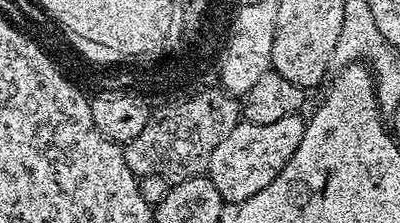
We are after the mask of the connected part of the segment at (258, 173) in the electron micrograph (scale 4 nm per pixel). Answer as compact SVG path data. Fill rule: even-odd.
M303 115L287 116L279 122L270 122L267 126L258 126L241 122L218 146L211 155L212 169L208 173L208 179L214 182L218 194L222 194L225 205L239 206L244 201L254 198L258 190L266 190L278 174L294 158L294 150L298 150L298 142L302 142L302 134L306 120Z

